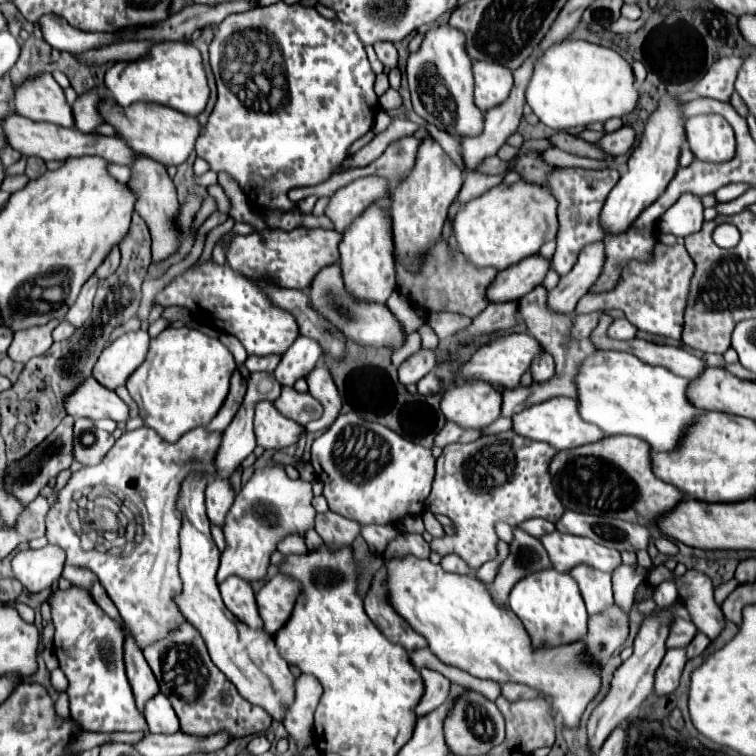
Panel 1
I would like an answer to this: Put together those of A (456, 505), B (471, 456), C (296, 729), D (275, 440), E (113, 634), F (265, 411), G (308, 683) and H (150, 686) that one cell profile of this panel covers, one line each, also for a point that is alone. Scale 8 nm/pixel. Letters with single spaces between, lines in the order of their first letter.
A B
C G
D F
E
H

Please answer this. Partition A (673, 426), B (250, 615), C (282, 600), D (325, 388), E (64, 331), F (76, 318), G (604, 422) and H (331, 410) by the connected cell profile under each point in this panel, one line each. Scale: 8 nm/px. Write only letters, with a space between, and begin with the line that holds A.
A G
B
C
D H
E
F

